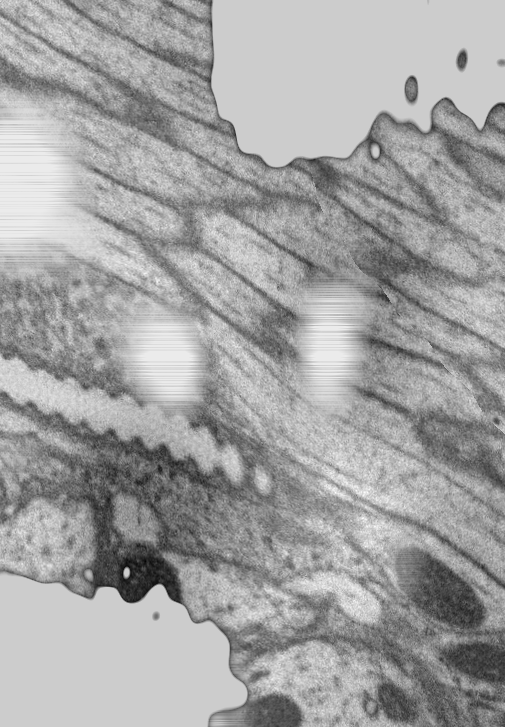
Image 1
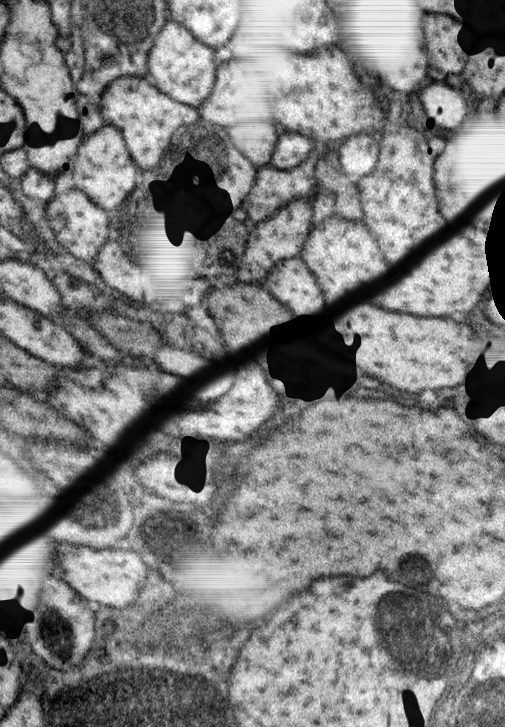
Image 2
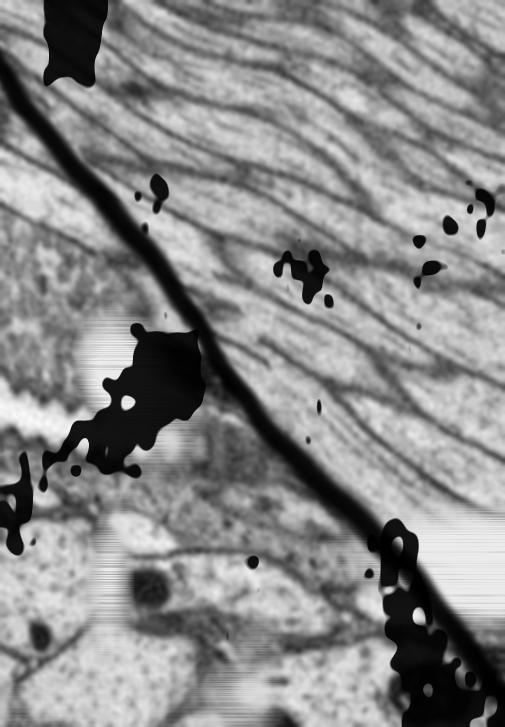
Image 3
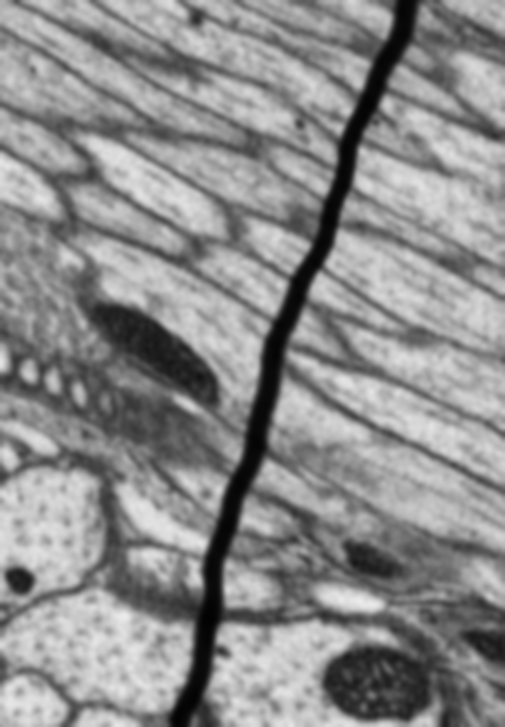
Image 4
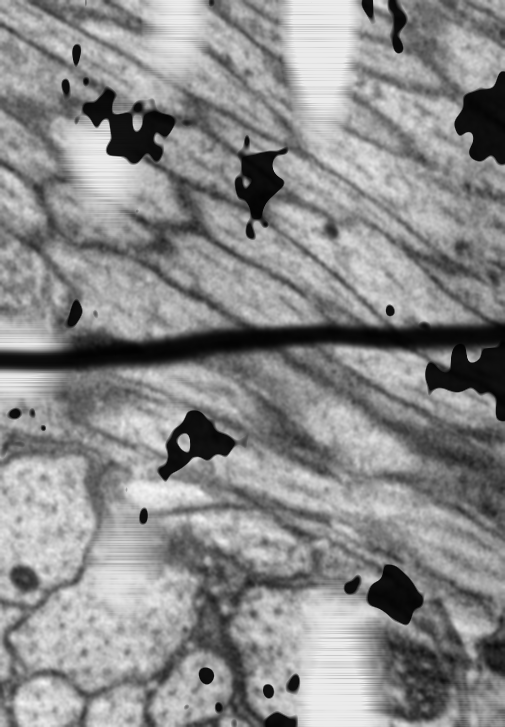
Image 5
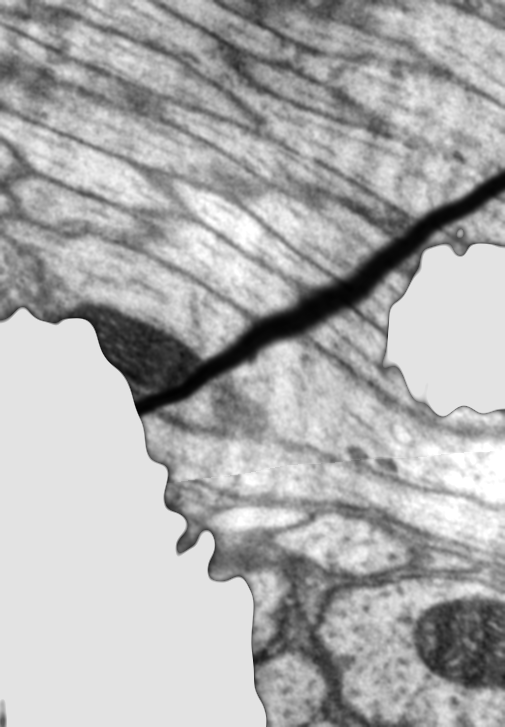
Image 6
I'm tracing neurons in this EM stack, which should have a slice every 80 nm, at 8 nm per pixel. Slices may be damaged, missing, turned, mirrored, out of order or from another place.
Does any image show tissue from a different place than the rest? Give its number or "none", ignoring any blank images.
2

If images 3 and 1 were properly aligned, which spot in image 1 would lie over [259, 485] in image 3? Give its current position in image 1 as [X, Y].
[258, 504]

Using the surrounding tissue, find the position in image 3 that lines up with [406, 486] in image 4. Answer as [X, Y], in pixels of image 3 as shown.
[398, 506]

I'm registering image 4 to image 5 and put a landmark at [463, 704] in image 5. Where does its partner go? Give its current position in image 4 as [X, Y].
[458, 694]

